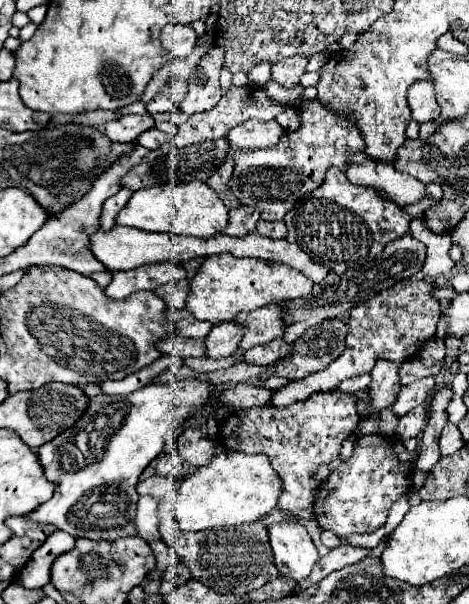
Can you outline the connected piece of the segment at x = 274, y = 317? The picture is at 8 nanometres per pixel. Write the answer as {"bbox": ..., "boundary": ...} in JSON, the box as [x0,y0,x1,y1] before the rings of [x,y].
{"bbox":[234,304,282,350],"boundary":[[[270,304],[264,308],[258,308],[254,312],[238,314],[234,318],[234,324],[242,326],[242,342],[238,344],[238,350],[248,350],[256,344],[266,344],[282,336],[282,306]]]}

